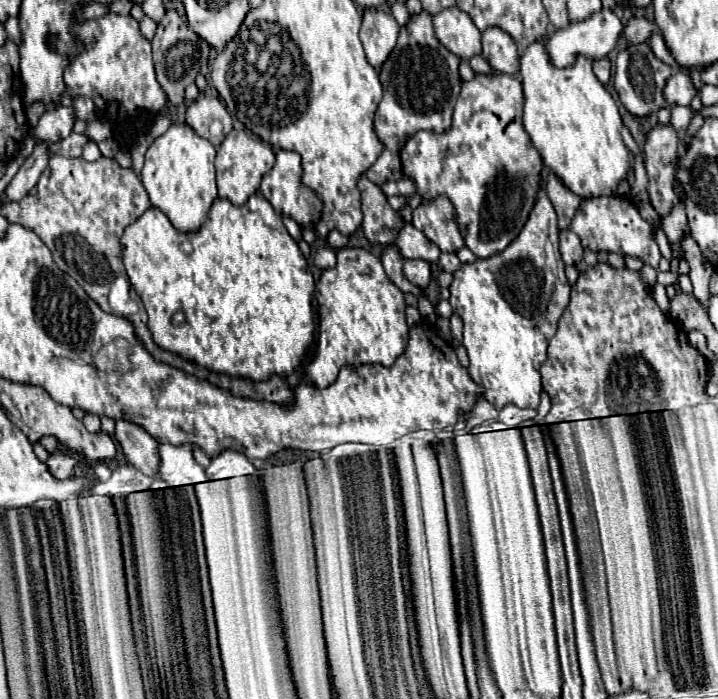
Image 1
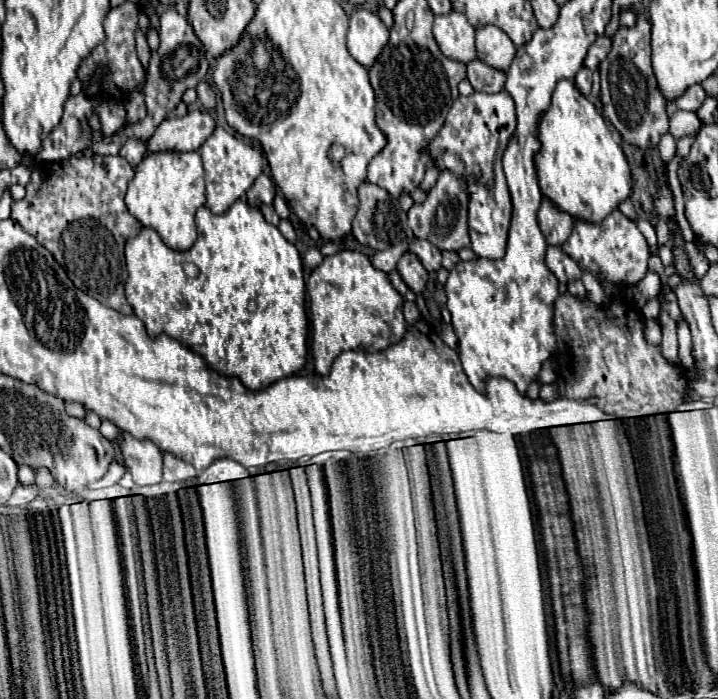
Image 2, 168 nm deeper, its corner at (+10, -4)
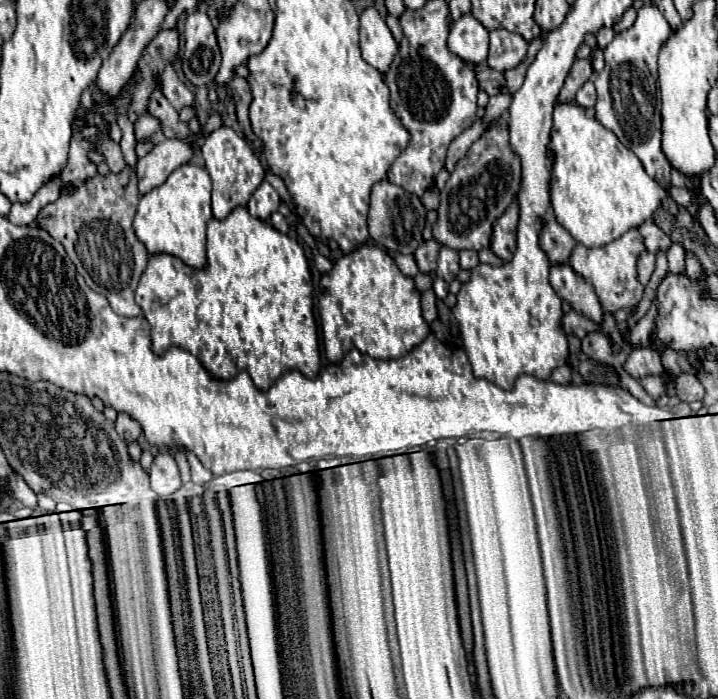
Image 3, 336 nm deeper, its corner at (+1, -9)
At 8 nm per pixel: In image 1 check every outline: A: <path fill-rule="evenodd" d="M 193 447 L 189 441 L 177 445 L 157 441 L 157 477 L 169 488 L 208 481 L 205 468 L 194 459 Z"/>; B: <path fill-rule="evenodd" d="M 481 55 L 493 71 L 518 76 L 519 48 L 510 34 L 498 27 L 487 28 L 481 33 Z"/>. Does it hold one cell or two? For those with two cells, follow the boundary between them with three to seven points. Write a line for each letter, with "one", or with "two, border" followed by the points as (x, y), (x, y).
A: one
B: one

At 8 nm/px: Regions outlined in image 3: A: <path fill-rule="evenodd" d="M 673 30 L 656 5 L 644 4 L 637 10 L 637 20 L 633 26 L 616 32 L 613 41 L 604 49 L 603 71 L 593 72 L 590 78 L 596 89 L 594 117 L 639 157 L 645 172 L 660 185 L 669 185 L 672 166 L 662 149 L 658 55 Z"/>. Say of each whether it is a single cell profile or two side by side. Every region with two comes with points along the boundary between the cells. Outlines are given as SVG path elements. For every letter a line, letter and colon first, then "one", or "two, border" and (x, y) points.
A: one

